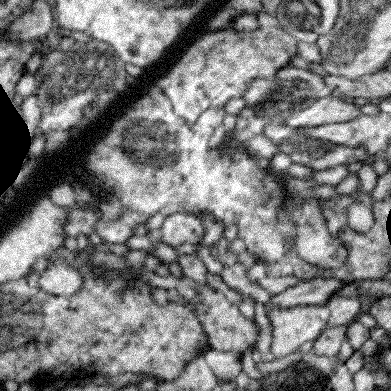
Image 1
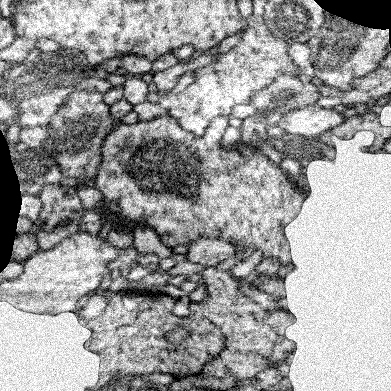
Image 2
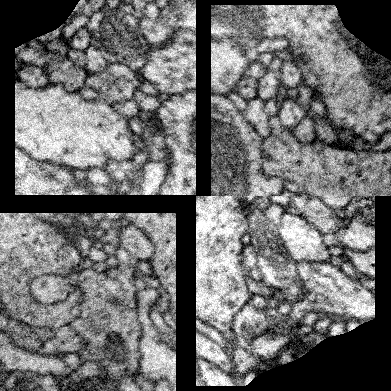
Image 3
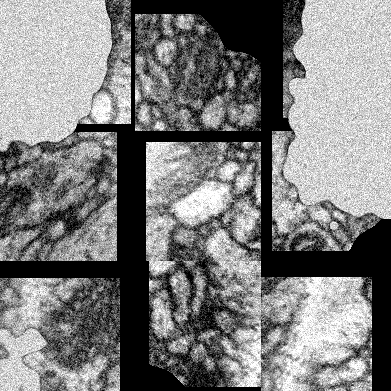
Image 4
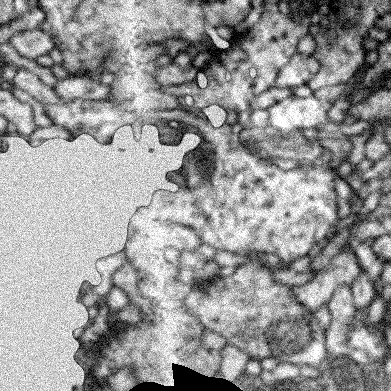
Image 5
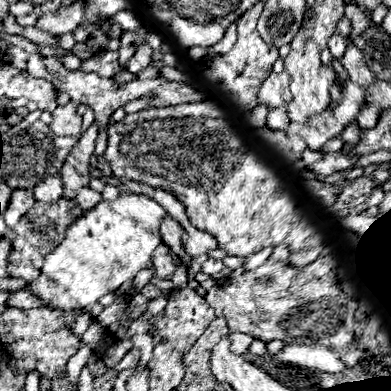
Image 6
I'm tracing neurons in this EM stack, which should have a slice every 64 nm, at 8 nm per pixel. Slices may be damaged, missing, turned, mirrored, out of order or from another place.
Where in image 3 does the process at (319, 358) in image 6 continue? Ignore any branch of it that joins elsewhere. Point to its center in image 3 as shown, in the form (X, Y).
(11, 358)

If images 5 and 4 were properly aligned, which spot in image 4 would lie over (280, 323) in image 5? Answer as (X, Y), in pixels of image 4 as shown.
(21, 208)

